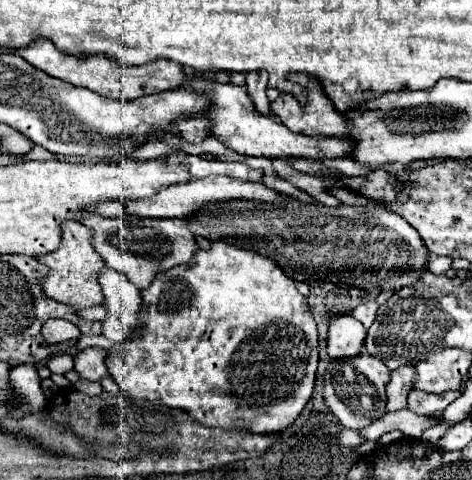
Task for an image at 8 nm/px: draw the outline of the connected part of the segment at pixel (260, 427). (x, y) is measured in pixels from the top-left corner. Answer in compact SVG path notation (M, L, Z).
M211 242L207 252L197 252L197 258L189 264L175 266L161 276L155 278L155 282L143 290L143 302L147 302L143 310L143 330L137 332L133 338L129 338L121 348L109 350L107 356L108 375L117 383L121 391L131 398L143 398L149 402L159 402L171 408L181 408L191 414L191 418L199 420L203 426L209 428L223 428L223 430L235 430L245 428L253 434L275 434L285 430L295 422L295 418L301 414L305 404L311 398L313 384L315 384L315 370L319 360L319 336L317 326L313 320L313 314L309 310L307 298L299 294L295 288L295 282L269 258L263 258L255 252L247 252L237 248L236 244L225 242Z

